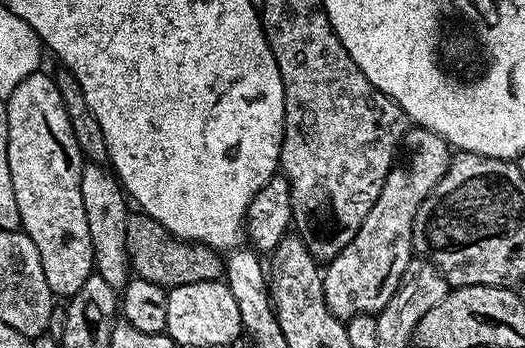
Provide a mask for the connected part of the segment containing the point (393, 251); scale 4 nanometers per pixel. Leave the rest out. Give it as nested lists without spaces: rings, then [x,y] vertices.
[[[450,155],[421,157],[416,160],[410,171],[402,170],[396,166],[389,169],[387,178],[383,182],[380,194],[377,195],[375,206],[371,206],[371,214],[363,218],[363,226],[355,234],[347,246],[343,246],[341,253],[334,260],[324,265],[321,281],[323,282],[323,294],[331,314],[335,314],[342,322],[347,322],[353,316],[367,316],[381,312],[391,296],[395,294],[403,278],[403,272],[407,264],[413,260],[413,219],[419,210],[421,203],[427,198],[427,194],[443,178],[443,174],[449,168]]]

